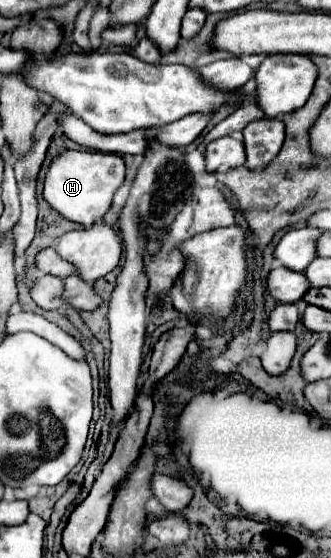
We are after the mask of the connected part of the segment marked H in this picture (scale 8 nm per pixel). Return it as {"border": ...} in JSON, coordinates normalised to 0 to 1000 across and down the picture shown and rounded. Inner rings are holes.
{"border":[[[190,271],[148,299],[130,349],[136,360],[196,392],[275,407],[329,378],[341,349],[372,332],[372,321],[378,289],[366,278],[293,271]]]}

